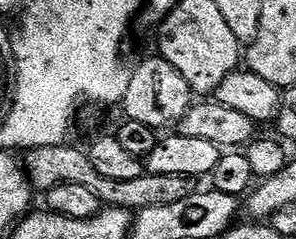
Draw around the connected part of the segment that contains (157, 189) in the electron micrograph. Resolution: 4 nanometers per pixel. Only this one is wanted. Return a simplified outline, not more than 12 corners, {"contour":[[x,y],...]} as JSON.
{"contour":[[73,144],[29,150],[28,180],[45,191],[80,183],[103,206],[137,211],[176,203],[196,185],[184,175],[104,179]]}

